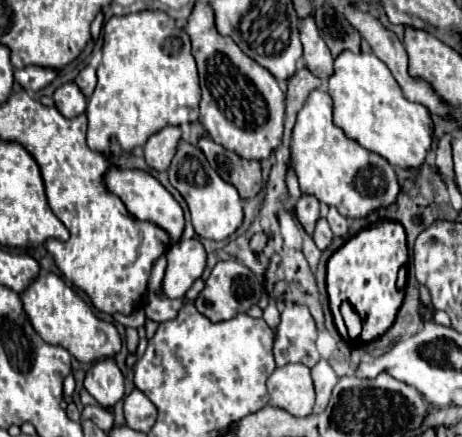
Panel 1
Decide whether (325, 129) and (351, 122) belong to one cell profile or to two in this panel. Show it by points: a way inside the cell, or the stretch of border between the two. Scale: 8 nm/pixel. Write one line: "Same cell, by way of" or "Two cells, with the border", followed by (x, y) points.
Two cells, with the border (325, 88), (330, 97), (332, 97), (334, 123), (344, 131), (346, 137), (358, 143), (360, 147), (381, 155), (398, 171)

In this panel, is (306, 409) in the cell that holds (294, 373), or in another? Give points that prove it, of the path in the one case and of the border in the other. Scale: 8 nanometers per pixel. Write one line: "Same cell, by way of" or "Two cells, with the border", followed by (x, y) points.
Same cell, by way of (303, 391)

